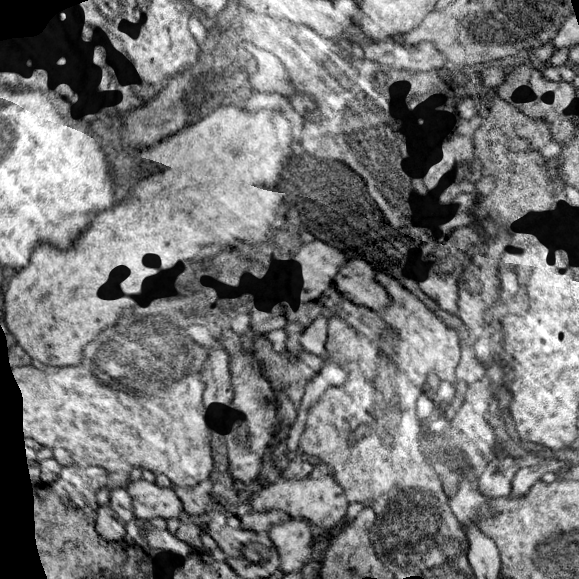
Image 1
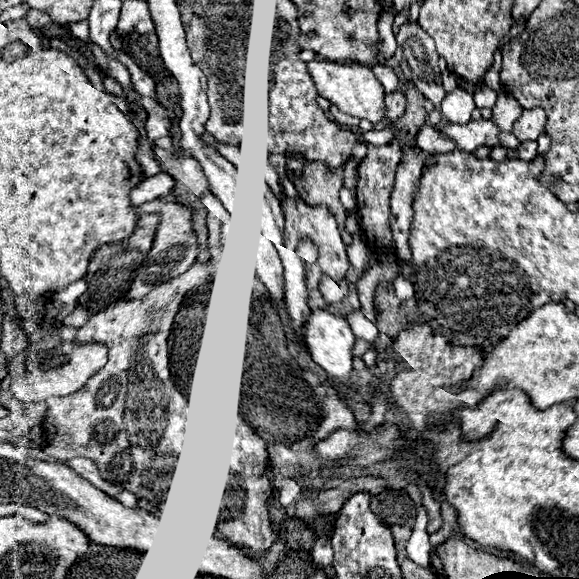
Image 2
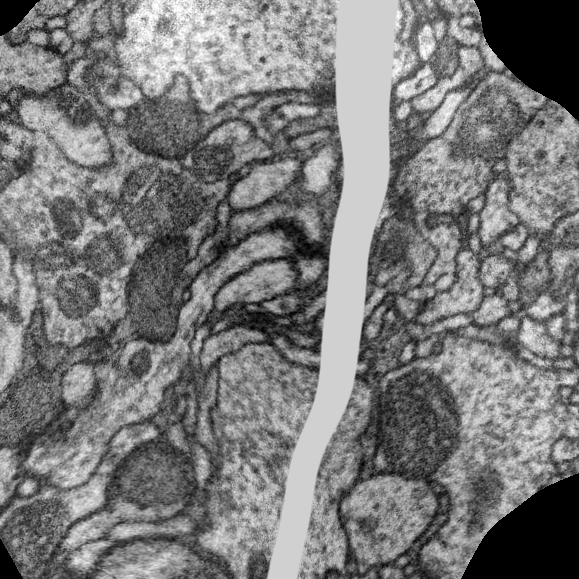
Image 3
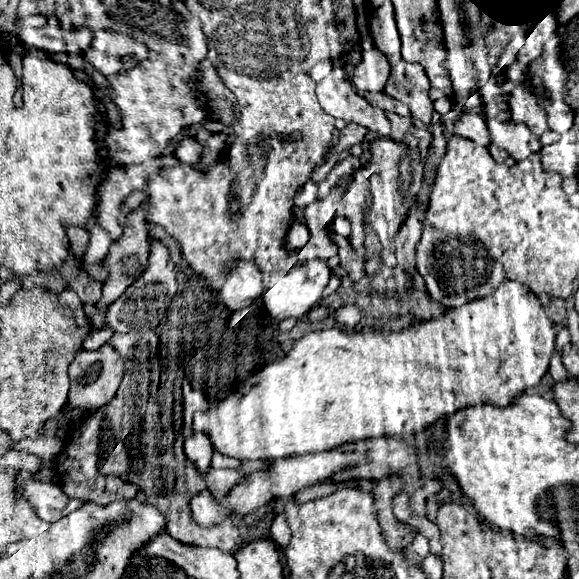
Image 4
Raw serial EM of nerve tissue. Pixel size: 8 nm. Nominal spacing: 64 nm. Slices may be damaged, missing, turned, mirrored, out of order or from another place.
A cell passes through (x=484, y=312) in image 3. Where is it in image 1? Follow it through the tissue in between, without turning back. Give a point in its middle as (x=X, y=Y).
(x=217, y=395)

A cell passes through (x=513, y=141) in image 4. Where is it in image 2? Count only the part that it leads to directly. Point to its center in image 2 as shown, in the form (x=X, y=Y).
(x=485, y=133)

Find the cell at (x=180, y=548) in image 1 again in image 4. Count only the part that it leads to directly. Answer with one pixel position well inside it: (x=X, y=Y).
(x=523, y=102)

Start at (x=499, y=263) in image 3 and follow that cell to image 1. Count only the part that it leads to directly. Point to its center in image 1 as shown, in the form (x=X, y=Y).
(x=260, y=521)

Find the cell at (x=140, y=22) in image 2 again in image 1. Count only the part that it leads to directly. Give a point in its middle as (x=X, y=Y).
(x=496, y=478)

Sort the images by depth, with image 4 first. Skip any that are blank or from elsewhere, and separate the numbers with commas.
4, 1, 2, 3

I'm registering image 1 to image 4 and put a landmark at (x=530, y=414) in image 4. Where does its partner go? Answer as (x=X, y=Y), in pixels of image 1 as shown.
(x=15, y=240)

